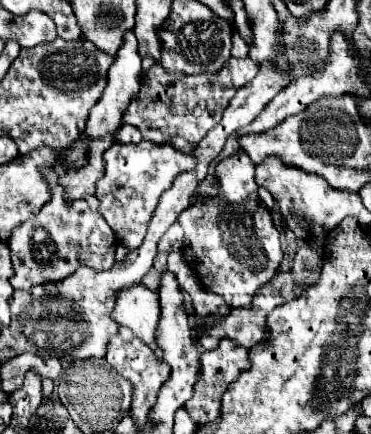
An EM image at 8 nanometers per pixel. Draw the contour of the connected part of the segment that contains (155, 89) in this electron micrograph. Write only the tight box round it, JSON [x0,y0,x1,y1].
[123,57,260,145]

